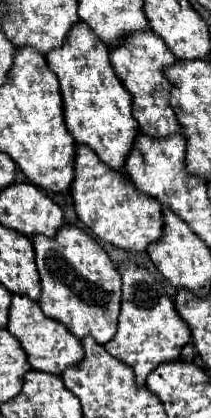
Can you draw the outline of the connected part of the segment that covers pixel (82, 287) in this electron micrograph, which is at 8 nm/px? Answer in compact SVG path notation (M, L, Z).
M62 225L56 237L32 237L36 265L42 281L40 307L44 315L64 323L78 339L92 335L100 345L106 345L114 333L120 313L120 273L108 253L76 225Z

